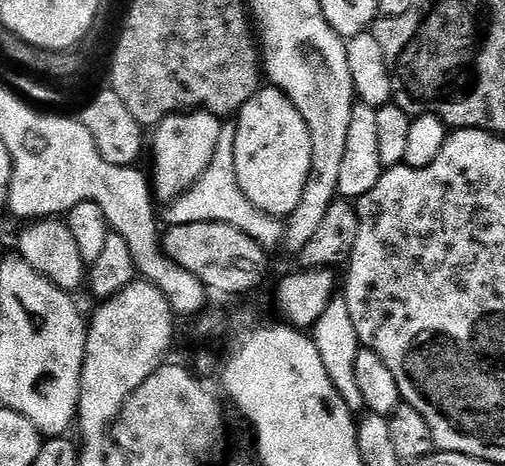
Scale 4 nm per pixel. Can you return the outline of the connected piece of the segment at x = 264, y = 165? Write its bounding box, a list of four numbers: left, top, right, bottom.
[234,88,312,218]

